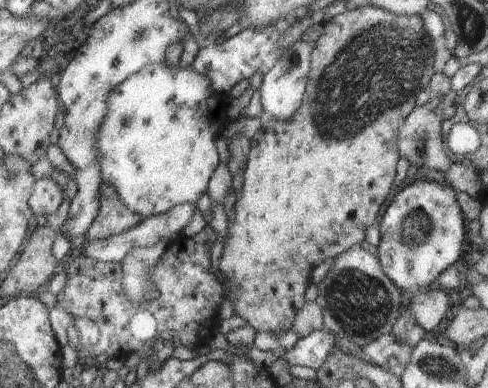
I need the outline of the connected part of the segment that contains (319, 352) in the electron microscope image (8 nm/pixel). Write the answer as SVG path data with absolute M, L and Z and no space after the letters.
M313 330L309 336L299 339L291 350L283 352L281 358L290 366L302 366L317 371L335 344L335 336L330 331Z

